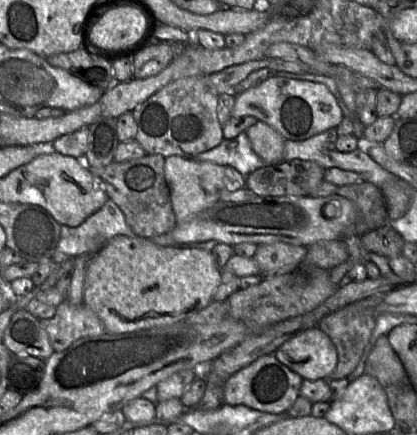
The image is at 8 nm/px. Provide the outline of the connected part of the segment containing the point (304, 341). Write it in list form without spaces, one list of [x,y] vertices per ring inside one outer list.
[[[311,327],[280,345],[274,356],[303,379],[327,379],[336,368],[336,347],[321,329]]]

